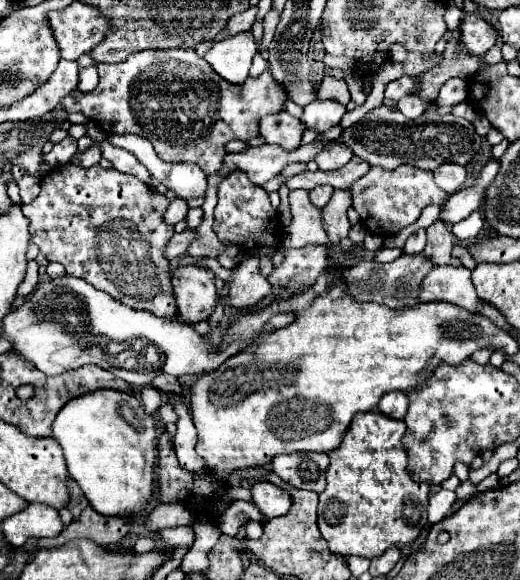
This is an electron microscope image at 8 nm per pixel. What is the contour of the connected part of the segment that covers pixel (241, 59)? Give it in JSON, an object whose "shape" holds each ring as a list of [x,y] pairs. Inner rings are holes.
{"shape":[[[252,32],[236,34],[226,40],[214,42],[204,54],[204,60],[212,70],[230,84],[242,84],[248,78],[250,62],[254,58],[254,36]]]}

